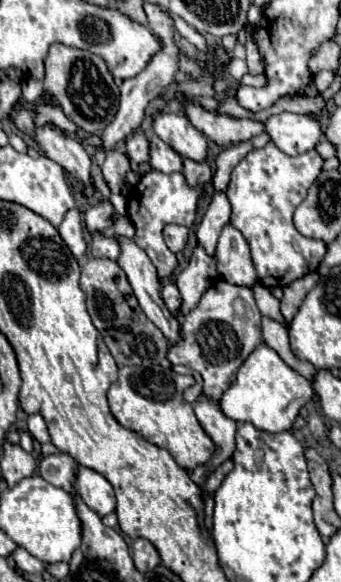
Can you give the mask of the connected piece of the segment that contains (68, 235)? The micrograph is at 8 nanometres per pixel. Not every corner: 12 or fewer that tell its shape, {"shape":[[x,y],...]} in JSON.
{"shape":[[76,208],[58,226],[62,240],[82,260],[88,252],[82,214]]}

